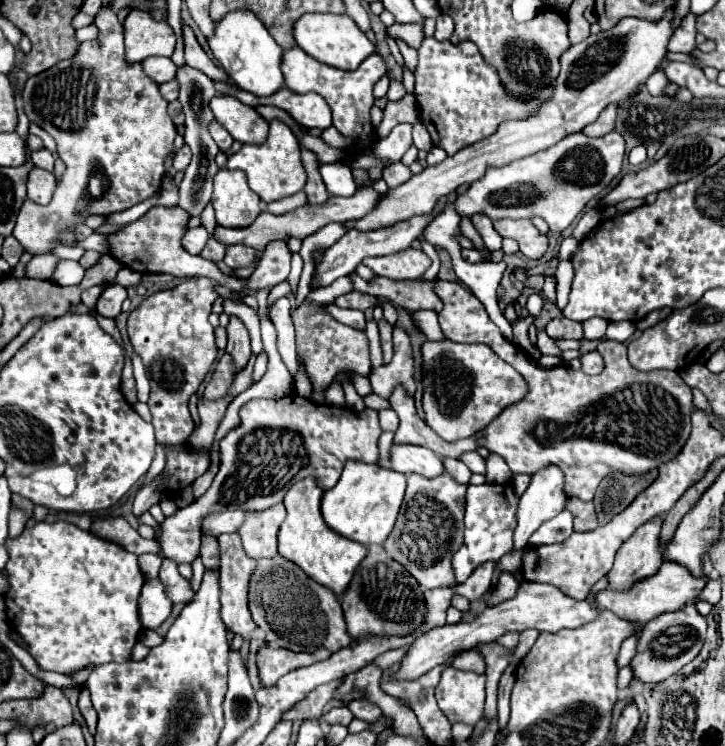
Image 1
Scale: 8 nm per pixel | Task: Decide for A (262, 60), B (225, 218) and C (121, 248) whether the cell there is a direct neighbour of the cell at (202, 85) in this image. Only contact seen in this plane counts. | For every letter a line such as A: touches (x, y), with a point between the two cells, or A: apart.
A: apart
B: touches (213, 186)
C: touches (183, 210)

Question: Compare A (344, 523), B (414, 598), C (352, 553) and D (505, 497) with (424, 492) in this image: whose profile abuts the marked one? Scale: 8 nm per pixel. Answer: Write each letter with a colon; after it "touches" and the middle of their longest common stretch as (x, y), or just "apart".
A: touches (398, 511)
B: touches (402, 567)
C: apart
D: touches (463, 537)

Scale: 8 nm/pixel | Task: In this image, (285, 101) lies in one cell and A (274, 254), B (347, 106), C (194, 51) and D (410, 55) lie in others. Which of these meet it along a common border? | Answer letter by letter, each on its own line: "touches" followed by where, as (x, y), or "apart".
A: apart
B: touches (318, 94)
C: touches (224, 82)
D: apart

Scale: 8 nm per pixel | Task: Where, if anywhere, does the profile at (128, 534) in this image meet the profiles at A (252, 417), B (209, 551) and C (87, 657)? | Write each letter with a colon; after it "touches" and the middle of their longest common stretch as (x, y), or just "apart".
A: touches (160, 547)
B: apart
C: touches (113, 542)

